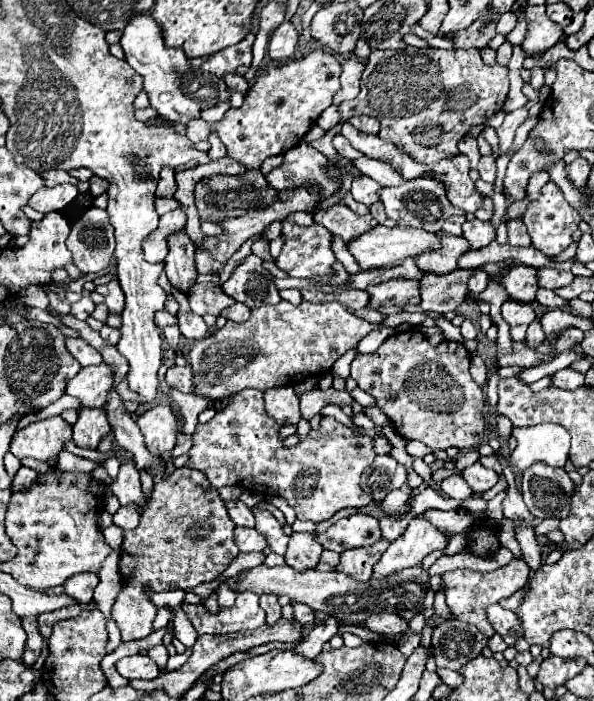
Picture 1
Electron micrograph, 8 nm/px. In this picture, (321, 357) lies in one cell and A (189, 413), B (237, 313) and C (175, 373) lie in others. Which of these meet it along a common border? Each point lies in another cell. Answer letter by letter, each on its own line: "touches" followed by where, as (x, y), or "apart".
A: touches (203, 397)
B: touches (241, 321)
C: touches (191, 377)

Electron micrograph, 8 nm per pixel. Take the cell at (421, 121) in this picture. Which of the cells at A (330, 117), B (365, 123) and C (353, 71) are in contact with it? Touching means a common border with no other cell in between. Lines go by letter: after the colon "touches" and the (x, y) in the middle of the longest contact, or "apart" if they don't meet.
A: touches (340, 113)
B: touches (367, 116)
C: touches (359, 86)

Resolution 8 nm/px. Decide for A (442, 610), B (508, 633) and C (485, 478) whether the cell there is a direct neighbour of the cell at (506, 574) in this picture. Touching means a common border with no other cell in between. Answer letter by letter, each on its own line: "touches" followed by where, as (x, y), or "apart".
A: touches (445, 597)
B: touches (487, 617)
C: apart

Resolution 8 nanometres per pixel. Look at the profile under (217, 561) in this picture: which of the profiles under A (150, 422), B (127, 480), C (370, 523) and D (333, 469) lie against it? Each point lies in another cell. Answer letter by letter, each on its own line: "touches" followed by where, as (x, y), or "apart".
A: touches (144, 439)
B: touches (134, 463)
C: apart
D: touches (202, 475)

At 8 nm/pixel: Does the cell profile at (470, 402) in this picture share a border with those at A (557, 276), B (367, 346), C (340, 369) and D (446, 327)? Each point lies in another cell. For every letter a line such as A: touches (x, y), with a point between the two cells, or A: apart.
A: apart
B: touches (379, 345)
C: touches (351, 363)
D: touches (453, 340)

